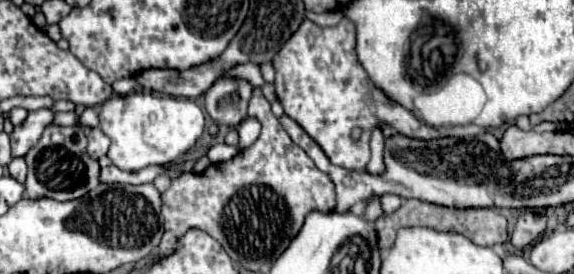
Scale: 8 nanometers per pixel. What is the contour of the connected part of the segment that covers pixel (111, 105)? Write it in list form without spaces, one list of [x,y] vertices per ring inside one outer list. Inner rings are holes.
[[[130,93],[114,95],[100,105],[100,127],[112,139],[108,157],[124,171],[138,171],[148,165],[170,165],[190,151],[204,133],[204,113],[195,99]]]

